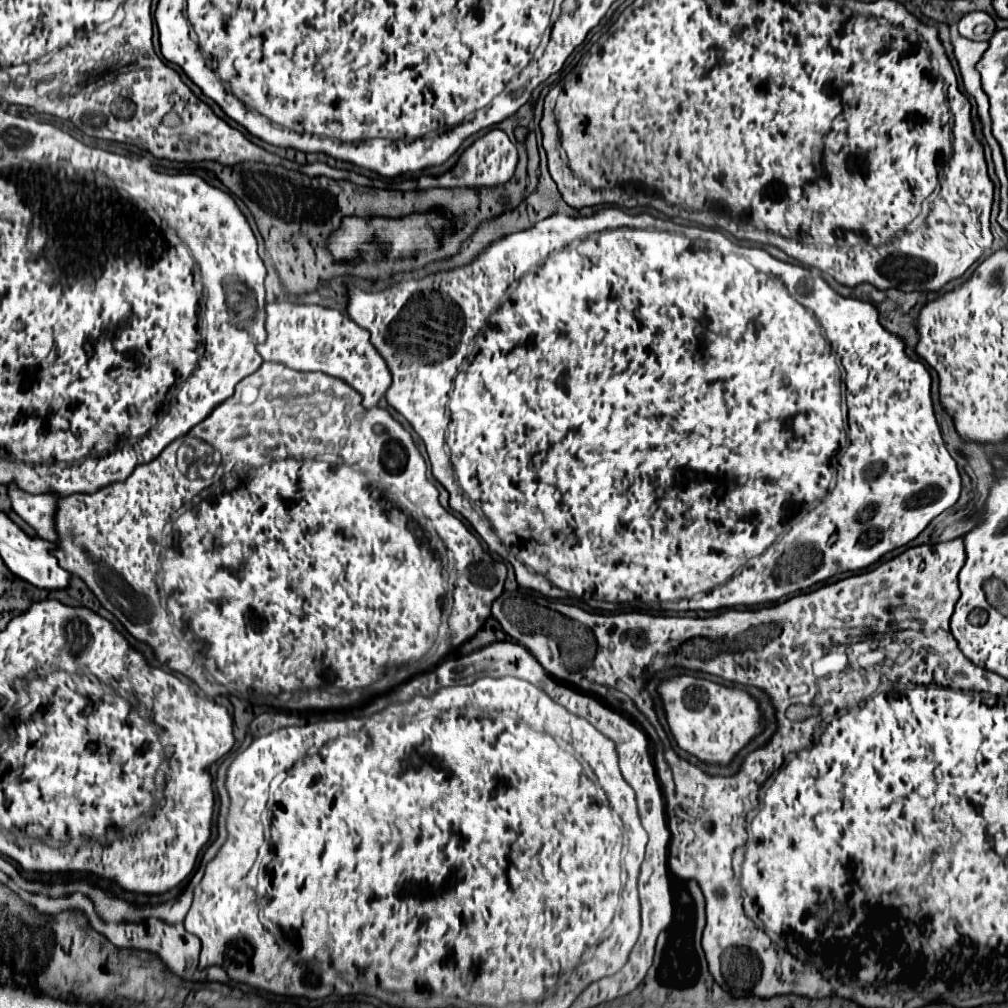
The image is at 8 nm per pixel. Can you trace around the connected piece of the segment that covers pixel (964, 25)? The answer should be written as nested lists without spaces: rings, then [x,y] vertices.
[[[973,11],[961,17],[959,33],[973,41],[989,41],[995,31],[995,21],[991,15],[983,11]]]

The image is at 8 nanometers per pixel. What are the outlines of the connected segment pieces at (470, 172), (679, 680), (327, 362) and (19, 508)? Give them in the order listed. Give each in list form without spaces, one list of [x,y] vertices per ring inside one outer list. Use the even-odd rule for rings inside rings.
[[[491,129],[483,137],[479,137],[471,147],[463,151],[457,165],[441,175],[441,177],[421,177],[419,181],[410,179],[396,183],[396,190],[413,191],[417,189],[431,189],[431,187],[469,187],[469,189],[481,189],[481,187],[493,187],[493,185],[505,185],[509,177],[513,177],[517,169],[517,143],[501,129]]]
[[[684,674],[663,681],[659,693],[677,745],[705,763],[729,763],[733,755],[761,731],[757,701],[738,687]]]
[[[279,301],[279,303],[267,303],[267,341],[259,345],[259,355],[263,361],[275,361],[295,371],[321,371],[325,375],[337,377],[345,383],[349,383],[357,393],[363,397],[363,407],[371,409],[377,407],[379,401],[385,397],[389,385],[391,385],[391,373],[385,365],[385,359],[377,353],[377,349],[369,341],[369,331],[357,327],[357,323],[347,317],[345,313],[321,305],[307,305],[307,303],[291,303],[291,301]]]
[[[17,483],[7,485],[9,497],[13,511],[23,517],[39,537],[45,537],[47,541],[57,541],[57,527],[55,527],[55,517],[57,517],[57,503],[61,501],[59,493],[47,491],[39,495],[29,495],[23,489],[17,487]]]

